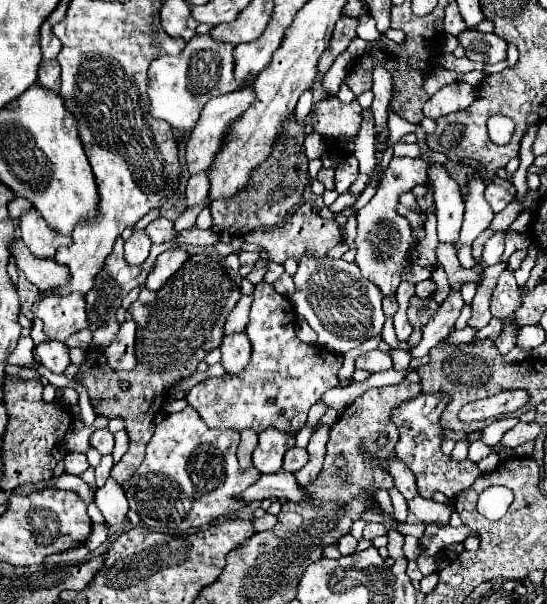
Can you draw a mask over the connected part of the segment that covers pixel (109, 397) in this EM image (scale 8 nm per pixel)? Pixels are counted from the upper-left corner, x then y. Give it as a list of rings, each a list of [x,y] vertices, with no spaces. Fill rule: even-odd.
[[[192,255],[178,271],[176,275],[172,275],[166,285],[158,291],[156,299],[150,305],[140,305],[138,301],[130,305],[130,313],[132,319],[138,323],[138,335],[136,335],[136,367],[132,371],[114,371],[108,367],[106,357],[102,351],[90,349],[86,351],[86,361],[80,365],[74,381],[84,385],[84,389],[90,395],[90,403],[96,411],[96,415],[106,417],[106,419],[116,419],[120,417],[124,421],[124,429],[130,437],[130,447],[124,453],[124,457],[112,467],[110,477],[114,481],[118,481],[120,485],[124,485],[134,471],[138,469],[138,465],[144,459],[144,449],[146,443],[150,441],[152,433],[154,433],[154,415],[162,409],[162,395],[168,395],[168,391],[180,383],[182,379],[190,377],[196,373],[196,367],[200,361],[206,359],[206,353],[220,347],[222,337],[224,337],[224,325],[226,325],[226,317],[230,315],[230,311],[234,309],[234,305],[240,299],[240,287],[236,285],[236,281],[230,279],[230,275],[226,273],[226,269],[222,267],[222,263],[212,257],[212,255]],[[126,379],[130,381],[130,389],[128,391],[120,391],[120,381]]]

